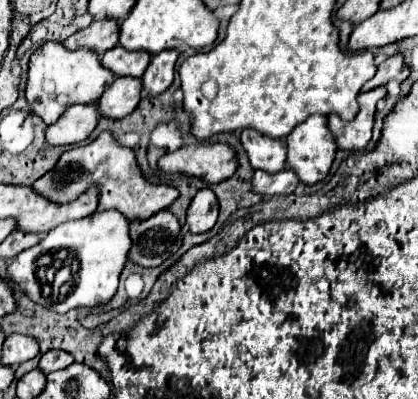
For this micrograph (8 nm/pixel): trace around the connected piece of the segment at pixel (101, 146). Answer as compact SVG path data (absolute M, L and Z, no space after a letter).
M111 131L101 133L89 145L65 151L61 155L57 167L53 171L49 171L47 175L43 175L41 179L37 179L33 189L39 191L41 195L45 195L47 199L55 201L55 203L69 203L93 185L99 187L99 191L101 191L99 211L117 209L129 221L151 217L159 211L167 209L179 197L179 191L173 185L153 185L153 183L149 183L141 175L141 169L139 169L139 163L137 163L133 149L119 145Z

